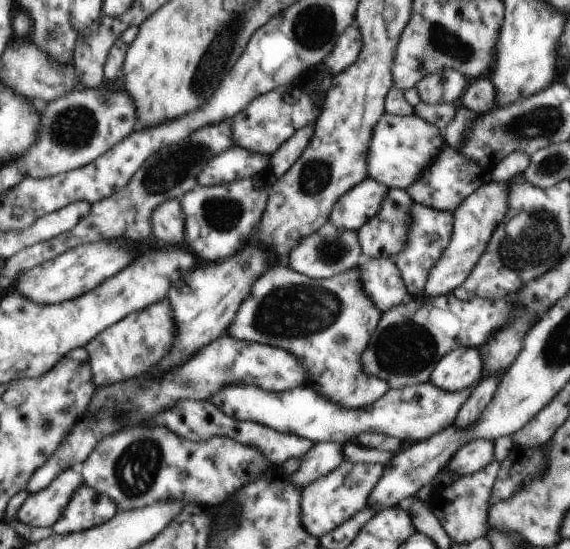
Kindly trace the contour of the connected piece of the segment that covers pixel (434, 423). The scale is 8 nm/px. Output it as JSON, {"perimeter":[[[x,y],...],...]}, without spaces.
{"perimeter":[[[430,382],[409,385],[402,389],[390,389],[383,397],[377,399],[369,409],[343,409],[325,399],[321,399],[309,387],[295,387],[283,393],[267,393],[257,387],[227,387],[217,393],[211,401],[233,419],[249,419],[261,425],[267,425],[279,433],[297,433],[313,444],[335,441],[339,444],[357,442],[359,433],[383,433],[388,437],[415,443],[429,439],[447,427],[455,424],[461,405],[473,393],[473,387],[465,391],[449,394]]]}

